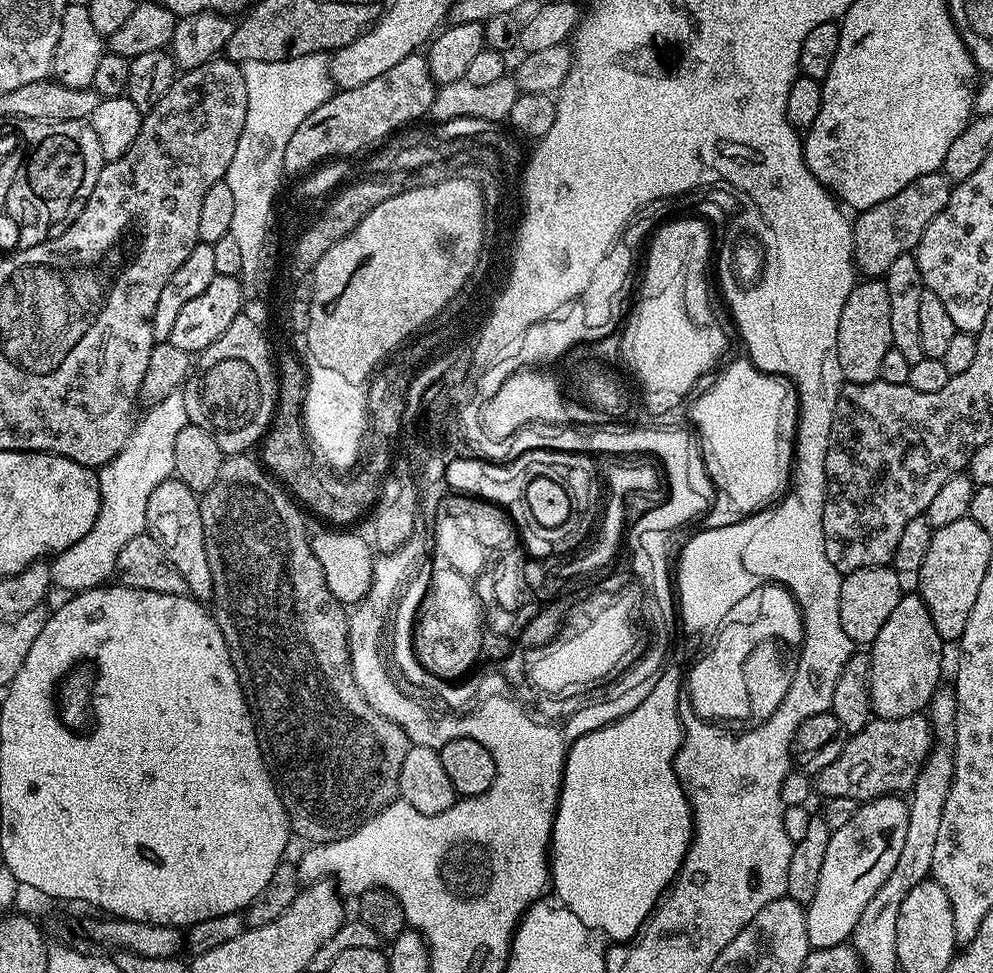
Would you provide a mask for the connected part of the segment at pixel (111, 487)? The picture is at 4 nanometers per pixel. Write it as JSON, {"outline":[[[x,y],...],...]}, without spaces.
{"outline":[[[183,391],[174,392],[164,401],[151,405],[146,411],[148,413],[144,417],[141,415],[135,423],[126,446],[122,446],[111,464],[99,469],[98,518],[94,518],[94,526],[90,526],[90,534],[86,534],[86,538],[51,557],[49,570],[55,587],[65,588],[75,594],[107,585],[111,581],[108,579],[113,579],[122,546],[126,546],[130,538],[145,535],[148,526],[146,502],[150,502],[154,486],[173,475],[174,442],[184,428],[181,424],[176,424],[176,418],[166,416],[166,408],[186,408]]]}

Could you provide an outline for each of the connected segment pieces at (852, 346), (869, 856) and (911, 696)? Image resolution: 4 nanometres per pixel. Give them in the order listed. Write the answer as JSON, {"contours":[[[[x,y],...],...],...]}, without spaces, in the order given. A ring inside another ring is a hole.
{"contours":[[[[868,278],[857,283],[844,299],[842,314],[836,318],[836,367],[850,384],[872,384],[880,379],[882,358],[892,347],[890,294],[883,279]]],[[[899,795],[880,796],[877,800],[861,803],[854,818],[850,818],[842,830],[832,830],[828,853],[822,862],[822,874],[818,877],[818,891],[806,906],[806,934],[812,948],[829,948],[843,944],[851,937],[862,910],[866,910],[870,898],[878,894],[886,878],[890,878],[890,870],[894,870],[894,865],[898,863],[898,854],[902,854],[902,846],[906,843],[907,821],[908,806]]],[[[919,594],[901,595],[898,606],[886,618],[886,626],[878,630],[870,645],[870,702],[872,711],[881,720],[906,718],[915,712],[923,713],[932,703],[932,695],[941,687],[940,671],[944,668],[946,641],[934,630],[934,622]]]]}

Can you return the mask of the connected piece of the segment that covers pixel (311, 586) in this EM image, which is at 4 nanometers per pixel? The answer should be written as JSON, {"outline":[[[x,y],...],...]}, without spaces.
{"outline":[[[232,454],[225,459],[222,470],[218,470],[218,478],[210,490],[199,497],[202,514],[202,530],[206,546],[206,562],[210,562],[210,578],[214,578],[214,590],[210,601],[210,611],[216,617],[216,625],[222,630],[222,638],[226,638],[226,646],[230,650],[230,658],[234,670],[240,679],[244,696],[248,699],[248,708],[256,721],[256,735],[260,738],[260,748],[264,751],[264,759],[272,773],[276,787],[280,789],[280,797],[288,815],[288,826],[309,845],[329,844],[349,836],[356,828],[361,828],[372,816],[379,816],[384,808],[400,794],[400,775],[402,761],[410,747],[404,724],[390,722],[370,702],[366,702],[364,692],[358,690],[352,673],[352,663],[348,653],[348,612],[345,605],[330,594],[330,586],[326,586],[326,578],[322,574],[322,566],[312,549],[310,531],[300,517],[301,509],[294,503],[293,497],[259,463],[251,460],[248,454]]]}

